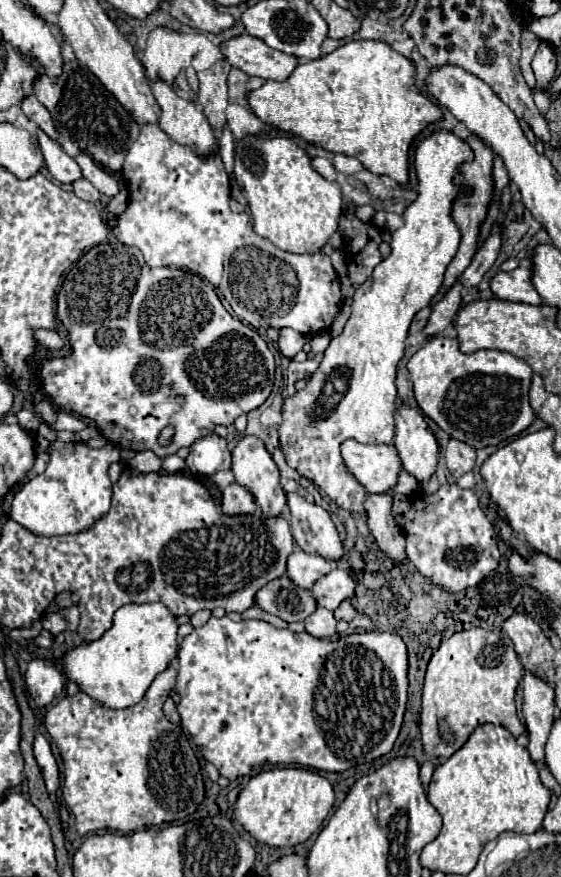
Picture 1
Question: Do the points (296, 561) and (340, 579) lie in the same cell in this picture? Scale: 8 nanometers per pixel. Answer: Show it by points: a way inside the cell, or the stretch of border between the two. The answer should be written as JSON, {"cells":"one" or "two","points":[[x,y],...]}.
{"cells":"two","points":[[311,591],[315,583],[321,577],[331,573],[336,566]]}

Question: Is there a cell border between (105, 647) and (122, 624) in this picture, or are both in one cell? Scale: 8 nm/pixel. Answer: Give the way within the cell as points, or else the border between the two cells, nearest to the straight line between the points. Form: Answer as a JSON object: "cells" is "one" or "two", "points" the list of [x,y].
{"cells":"one","points":[[115,644]]}

